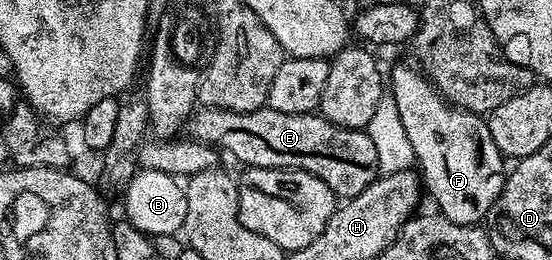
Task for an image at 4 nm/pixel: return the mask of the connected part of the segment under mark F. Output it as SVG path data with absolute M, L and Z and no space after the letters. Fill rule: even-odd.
M416 65L397 66L393 75L388 75L387 82L391 93L395 96L399 118L403 120L403 129L407 131L407 140L411 140L411 148L416 165L420 168L427 194L433 197L436 209L447 220L464 226L477 226L488 215L498 196L505 191L507 162L499 152L495 140L491 140L488 121L480 114L472 114L446 102L437 87L425 77Z

